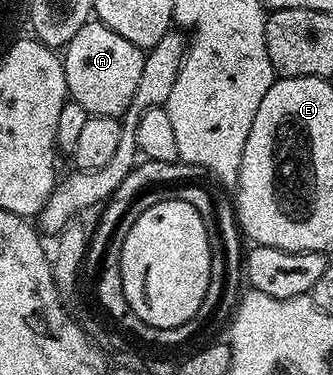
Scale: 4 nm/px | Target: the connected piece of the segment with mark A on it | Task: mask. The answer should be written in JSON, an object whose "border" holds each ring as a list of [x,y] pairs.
{"border":[[[91,19],[65,46],[62,61],[68,96],[87,110],[90,116],[118,118],[134,98],[145,53],[101,21]]]}

